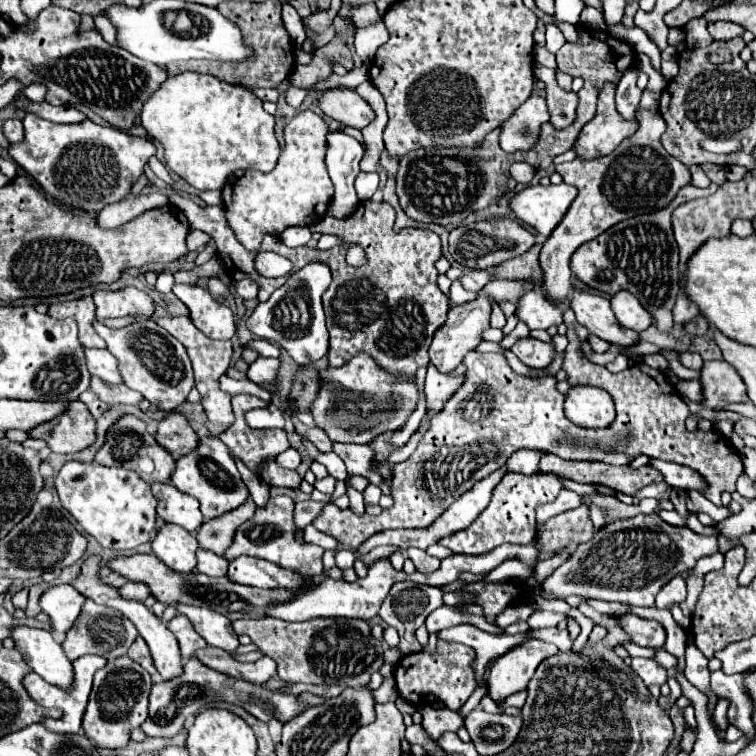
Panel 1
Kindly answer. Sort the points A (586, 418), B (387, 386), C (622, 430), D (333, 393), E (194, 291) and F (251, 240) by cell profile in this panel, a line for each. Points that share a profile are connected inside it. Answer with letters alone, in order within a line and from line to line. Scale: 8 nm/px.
A
B D
C
E
F

